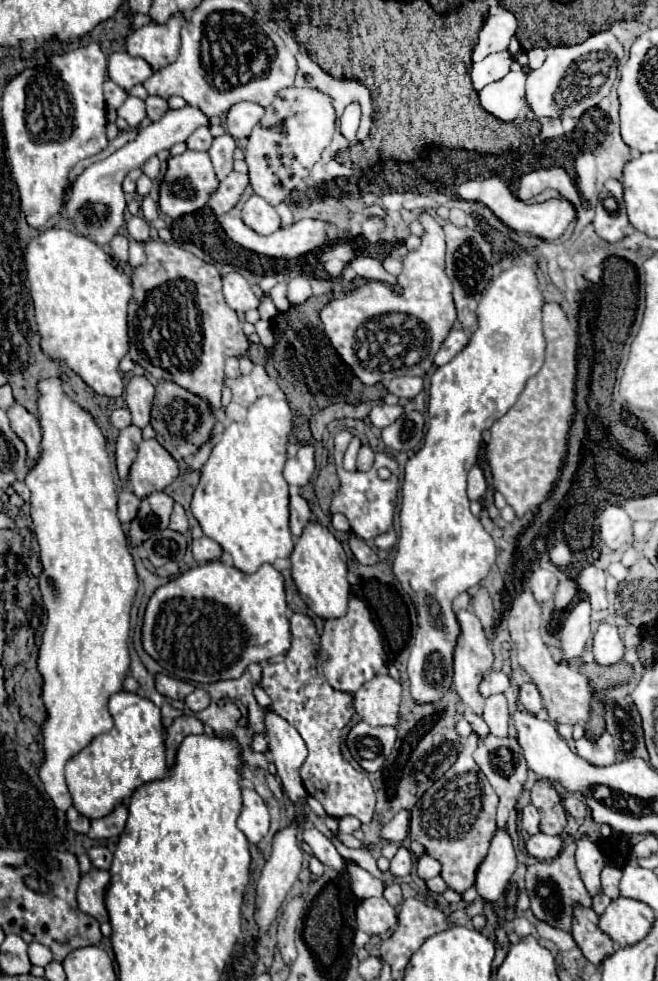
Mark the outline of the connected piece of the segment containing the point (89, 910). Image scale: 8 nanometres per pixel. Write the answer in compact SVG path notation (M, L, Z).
M91 868L85 876L81 876L79 890L77 890L79 910L83 910L85 914L91 914L99 922L109 920L105 902L103 902L103 894L105 894L105 886L109 884L109 878L111 878L109 872Z

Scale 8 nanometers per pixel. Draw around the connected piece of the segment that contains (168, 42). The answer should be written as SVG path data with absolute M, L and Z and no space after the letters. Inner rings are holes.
M177 12L165 24L151 22L139 30L133 30L129 36L125 36L125 50L131 56L147 60L153 70L159 70L175 62L179 54L179 32L183 22L185 16Z

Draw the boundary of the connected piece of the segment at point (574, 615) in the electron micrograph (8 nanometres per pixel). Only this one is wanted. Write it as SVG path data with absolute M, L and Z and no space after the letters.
M581 600L567 616L561 630L561 662L571 662L583 652L589 638L589 616L591 606L587 600Z

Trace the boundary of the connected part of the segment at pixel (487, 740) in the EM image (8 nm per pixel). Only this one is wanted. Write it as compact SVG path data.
M487 734L485 738L479 738L479 744L477 744L477 750L473 754L477 766L481 768L481 772L487 776L487 780L491 782L493 790L499 794L501 802L499 802L499 808L497 808L497 824L503 826L507 822L507 816L509 816L509 808L515 806L521 790L523 790L523 784L527 780L527 760L523 758L523 750L517 742L515 736L507 736L507 738L495 738L493 734Z

